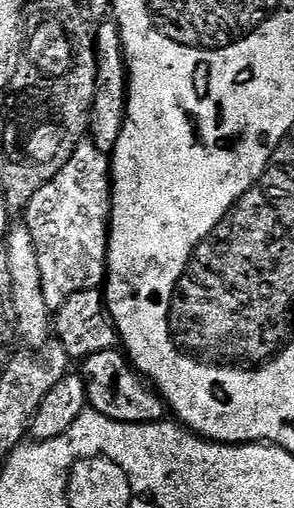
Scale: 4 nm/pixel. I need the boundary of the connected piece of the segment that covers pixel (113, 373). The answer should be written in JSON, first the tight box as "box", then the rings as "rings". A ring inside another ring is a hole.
{"box":[83,350,167,423],"rings":[[[120,350],[95,353],[83,361],[83,378],[89,393],[88,406],[120,423],[160,423],[166,418],[167,404],[160,391],[144,378]]]}

